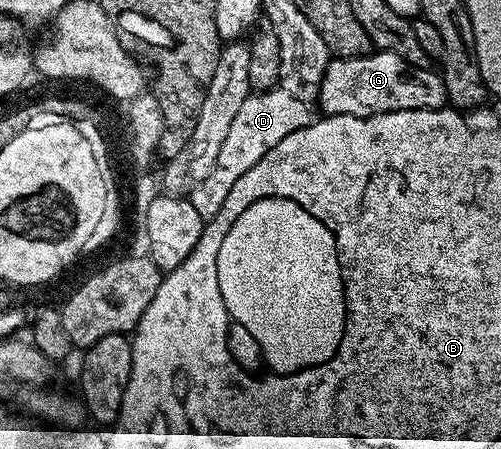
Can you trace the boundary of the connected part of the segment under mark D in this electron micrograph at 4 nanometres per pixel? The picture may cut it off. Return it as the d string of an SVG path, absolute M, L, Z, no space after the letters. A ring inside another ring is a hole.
M282 89L250 93L246 101L242 101L242 109L238 109L233 123L230 124L230 133L222 142L222 149L219 150L213 171L199 187L191 191L190 200L202 219L207 221L215 217L218 209L222 209L226 197L230 197L230 189L234 181L238 181L238 177L242 177L246 169L262 161L262 157L266 157L266 153L270 153L270 149L278 145L278 141L290 137L290 133L298 129L306 129L306 125L314 121L312 110L309 104L298 101L298 97Z

